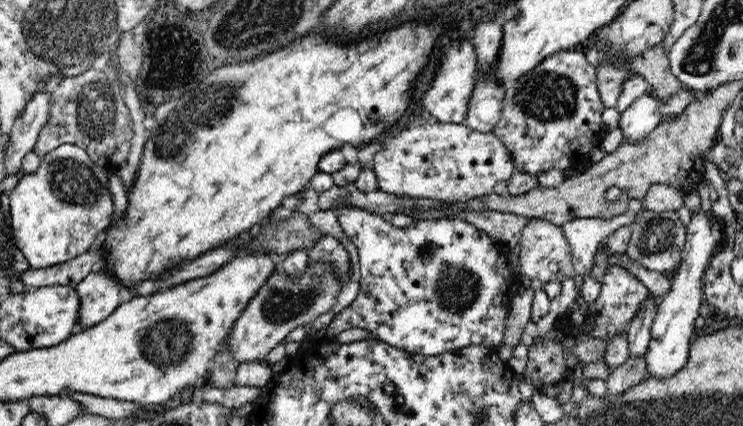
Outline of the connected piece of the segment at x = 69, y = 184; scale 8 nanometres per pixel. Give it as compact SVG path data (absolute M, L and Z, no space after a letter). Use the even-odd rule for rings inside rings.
M61 144L41 159L36 172L27 174L11 191L11 227L16 246L32 268L48 268L90 250L113 220L114 204L107 183L111 173L96 165L88 153L72 144Z

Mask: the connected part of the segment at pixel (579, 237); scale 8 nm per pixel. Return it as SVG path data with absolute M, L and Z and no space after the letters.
M631 198L628 201L628 210L624 214L609 219L579 218L561 226L564 236L567 237L572 247L575 274L580 278L580 283L578 284L580 288L577 294L576 304L582 314L590 311L590 303L584 300L582 286L585 283L585 279L590 276L596 248L616 228L630 224L641 208L641 201L637 198Z

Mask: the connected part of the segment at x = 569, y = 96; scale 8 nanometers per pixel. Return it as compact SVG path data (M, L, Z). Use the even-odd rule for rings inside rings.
M571 49L548 56L532 72L528 72L506 89L501 118L492 133L506 145L516 172L536 176L545 172L544 170L564 171L568 167L584 165L589 152L598 148L598 144L607 133L601 120L605 109L598 90L597 74L597 67L588 63L583 53Z

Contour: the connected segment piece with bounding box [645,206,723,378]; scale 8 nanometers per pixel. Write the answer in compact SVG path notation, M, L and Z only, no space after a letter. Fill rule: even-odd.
M701 206L692 210L686 229L679 266L670 275L670 290L657 304L656 318L651 326L651 339L645 352L648 372L656 378L676 374L688 360L690 338L694 334L695 322L704 302L703 276L713 256L714 246L723 238L723 229L720 228L720 223L714 220L712 210L704 211Z

